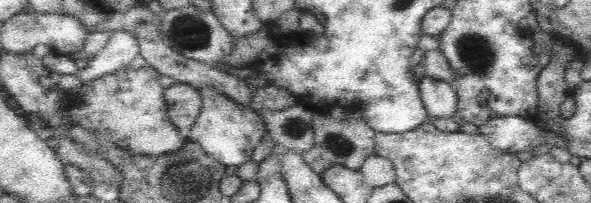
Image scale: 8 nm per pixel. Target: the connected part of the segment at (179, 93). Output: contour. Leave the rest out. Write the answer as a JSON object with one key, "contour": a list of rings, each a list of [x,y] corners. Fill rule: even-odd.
{"contour":[[[172,84],[164,90],[164,98],[168,104],[168,116],[172,124],[176,124],[180,134],[188,138],[188,132],[202,110],[200,90],[190,84]]]}

